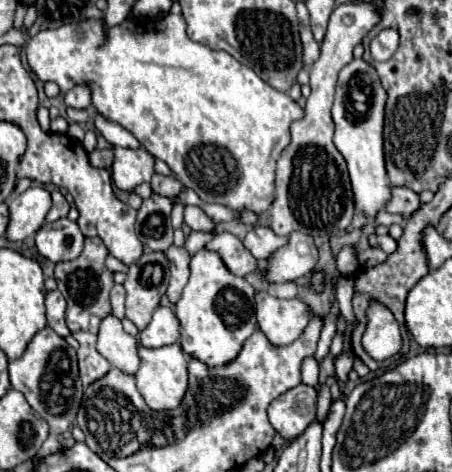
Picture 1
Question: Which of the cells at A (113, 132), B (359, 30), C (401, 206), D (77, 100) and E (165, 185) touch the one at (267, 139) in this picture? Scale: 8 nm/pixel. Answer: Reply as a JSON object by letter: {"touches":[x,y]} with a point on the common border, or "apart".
{"A":{"touches":[121,126]},"B":{"touches":[281,153]},"C":"apart","D":{"touches":[88,87]},"E":{"touches":[178,178]}}

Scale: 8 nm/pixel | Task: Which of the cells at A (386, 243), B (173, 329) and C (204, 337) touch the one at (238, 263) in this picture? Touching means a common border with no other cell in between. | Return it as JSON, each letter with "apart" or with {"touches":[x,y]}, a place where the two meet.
{"A":"apart","B":"apart","C":{"touches":[223,262]}}

